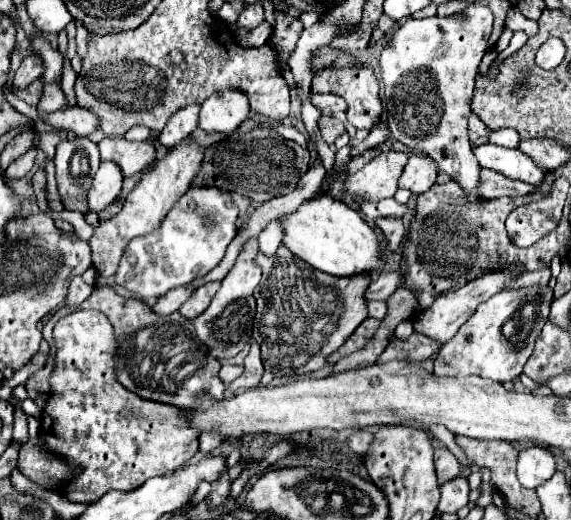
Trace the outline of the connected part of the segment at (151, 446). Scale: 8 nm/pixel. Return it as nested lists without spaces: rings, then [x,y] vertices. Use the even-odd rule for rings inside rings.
[[[79,309],[79,311],[73,311],[69,313],[67,317],[59,319],[55,323],[55,329],[53,329],[53,337],[55,337],[55,347],[57,347],[57,355],[55,355],[55,369],[53,369],[53,375],[51,375],[51,393],[49,393],[49,399],[45,403],[45,413],[43,413],[43,419],[41,419],[41,431],[39,431],[39,439],[43,443],[43,447],[47,451],[51,451],[53,457],[61,457],[65,459],[71,467],[75,467],[75,473],[71,481],[63,483],[59,493],[71,501],[71,503],[93,503],[93,499],[99,499],[103,493],[111,491],[111,489],[117,489],[117,491],[135,491],[139,489],[147,479],[151,477],[157,477],[157,475],[167,475],[167,473],[173,473],[181,467],[185,467],[189,463],[189,459],[199,451],[199,435],[201,431],[191,427],[191,421],[189,421],[189,411],[183,409],[183,407],[175,407],[175,405],[167,405],[167,403],[159,403],[159,401],[149,401],[149,399],[143,399],[139,395],[135,395],[133,391],[125,389],[117,379],[115,379],[115,371],[113,371],[113,351],[115,351],[115,335],[113,335],[113,327],[109,323],[109,319],[105,319],[105,315],[101,315],[101,311],[93,311],[93,309]]]

